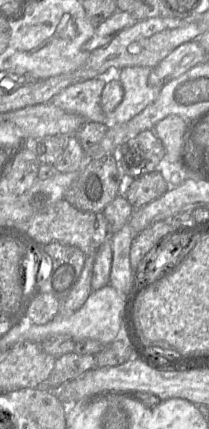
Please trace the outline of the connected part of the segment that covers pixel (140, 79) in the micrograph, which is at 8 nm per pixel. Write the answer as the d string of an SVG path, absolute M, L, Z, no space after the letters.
M130 66L115 73L123 85L124 95L121 103L107 115L109 124L131 120L157 99L162 87L153 87L148 83L151 70L145 66Z

